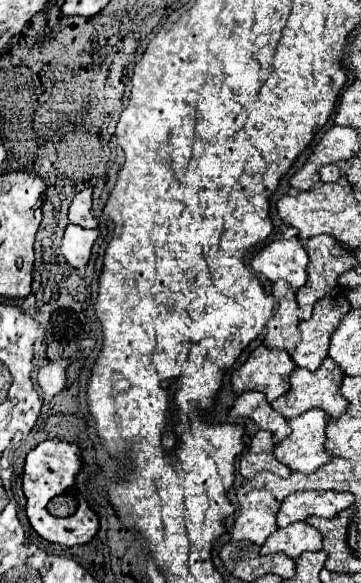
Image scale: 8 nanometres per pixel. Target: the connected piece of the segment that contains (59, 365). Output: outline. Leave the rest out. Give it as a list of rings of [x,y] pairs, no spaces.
[[[58,359],[58,361],[48,361],[40,367],[38,371],[38,385],[46,397],[54,397],[64,389],[66,383],[66,367],[68,359]]]

